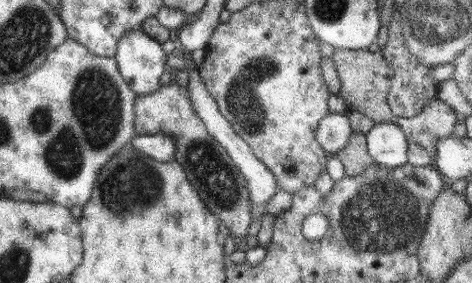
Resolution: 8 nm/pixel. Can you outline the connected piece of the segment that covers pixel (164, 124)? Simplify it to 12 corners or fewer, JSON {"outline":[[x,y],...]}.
{"outline":[[172,80],[136,95],[136,136],[172,160],[232,237],[251,220],[246,181]]}

